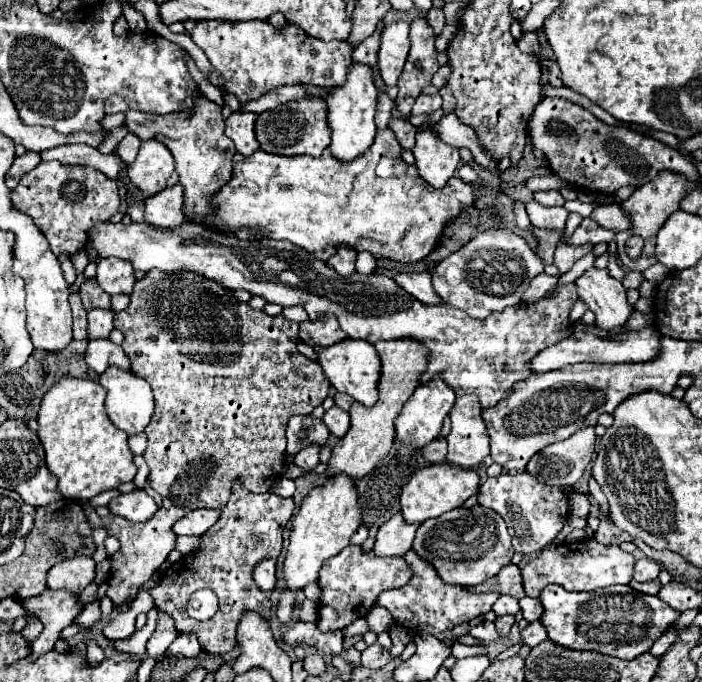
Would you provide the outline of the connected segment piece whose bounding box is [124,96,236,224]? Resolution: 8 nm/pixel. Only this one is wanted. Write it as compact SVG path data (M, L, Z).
M198 98L198 108L190 110L190 114L142 114L140 110L126 110L128 132L144 140L162 142L174 156L176 172L180 176L180 184L184 186L184 216L190 222L202 224L210 214L212 196L230 182L232 178L232 158L236 154L234 142L224 134L224 118L222 108L210 100Z

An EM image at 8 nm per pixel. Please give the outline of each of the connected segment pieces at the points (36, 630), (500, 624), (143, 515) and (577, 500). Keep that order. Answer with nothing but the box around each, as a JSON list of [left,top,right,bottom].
[[22,614,42,642],[494,614,516,638],[108,490,158,522],[570,494,590,518]]

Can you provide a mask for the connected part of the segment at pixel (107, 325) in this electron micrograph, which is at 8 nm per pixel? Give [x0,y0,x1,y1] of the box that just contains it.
[88,308,114,338]

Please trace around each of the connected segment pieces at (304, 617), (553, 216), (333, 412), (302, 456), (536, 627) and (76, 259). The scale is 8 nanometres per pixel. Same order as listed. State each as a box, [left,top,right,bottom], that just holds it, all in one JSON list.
[[300,600,318,622],[526,202,568,230],[322,406,350,438],[294,444,320,472],[520,620,548,646],[70,250,88,274]]

